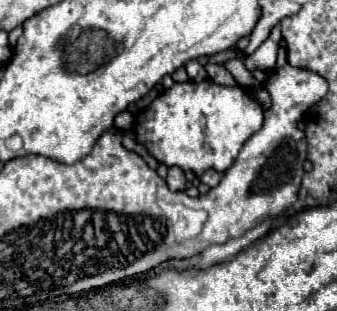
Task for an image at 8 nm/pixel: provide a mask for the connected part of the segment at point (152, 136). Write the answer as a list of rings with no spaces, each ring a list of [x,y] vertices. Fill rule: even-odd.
[[[211,79],[201,83],[187,81],[175,83],[163,95],[159,95],[135,121],[135,135],[137,141],[163,165],[167,167],[181,167],[183,171],[193,171],[195,175],[203,175],[207,169],[225,171],[237,159],[245,141],[263,127],[263,109],[253,101],[245,87],[225,87],[217,85]]]

